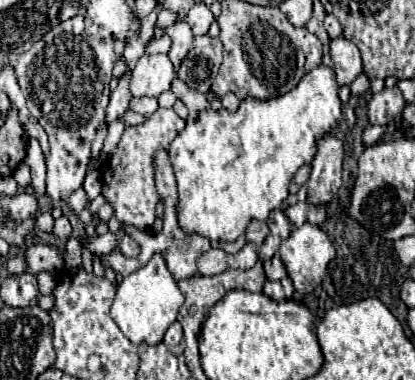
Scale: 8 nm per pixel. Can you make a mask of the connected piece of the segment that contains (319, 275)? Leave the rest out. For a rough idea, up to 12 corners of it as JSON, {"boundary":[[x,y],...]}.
{"boundary":[[313,224],[293,228],[281,260],[297,292],[315,290],[335,248]]}

